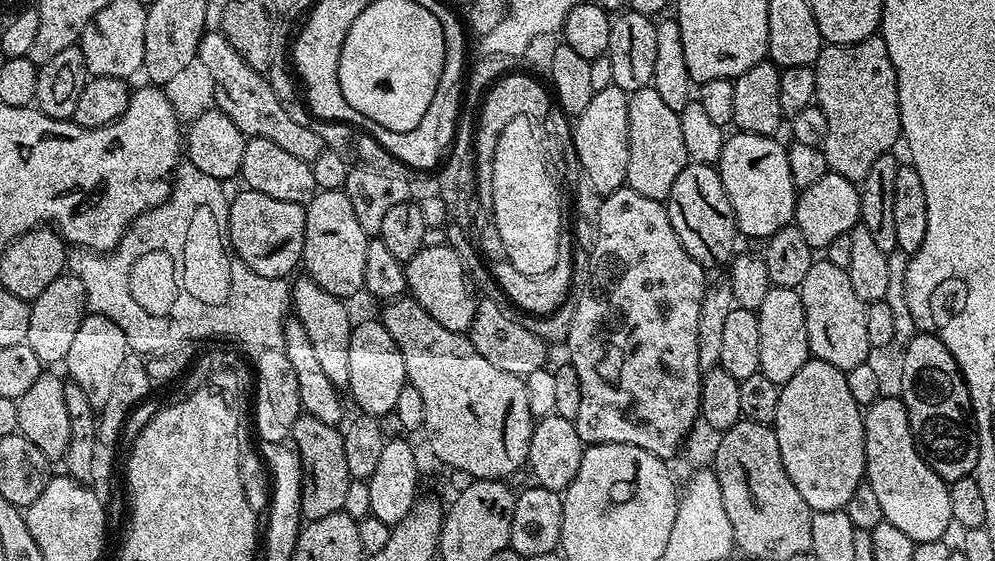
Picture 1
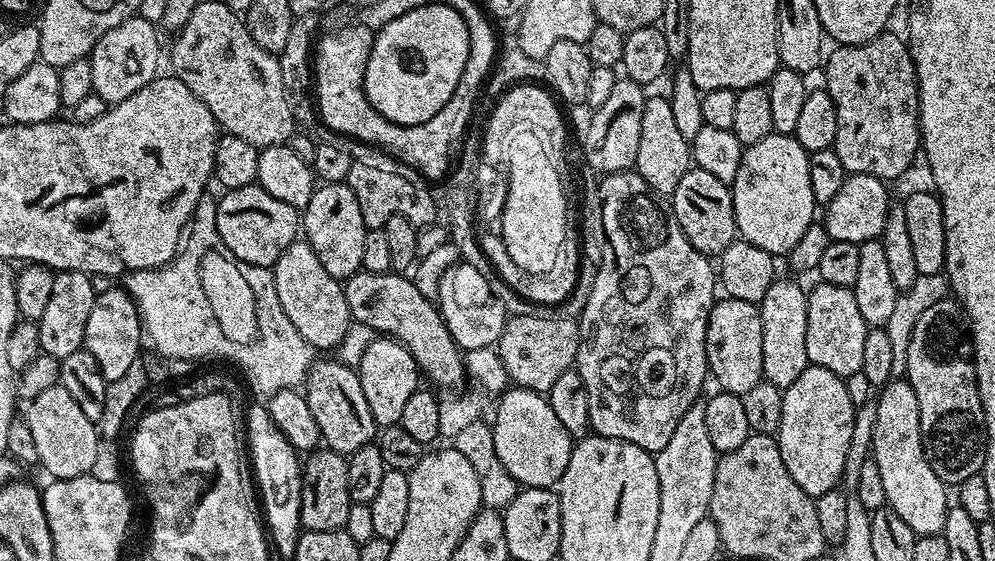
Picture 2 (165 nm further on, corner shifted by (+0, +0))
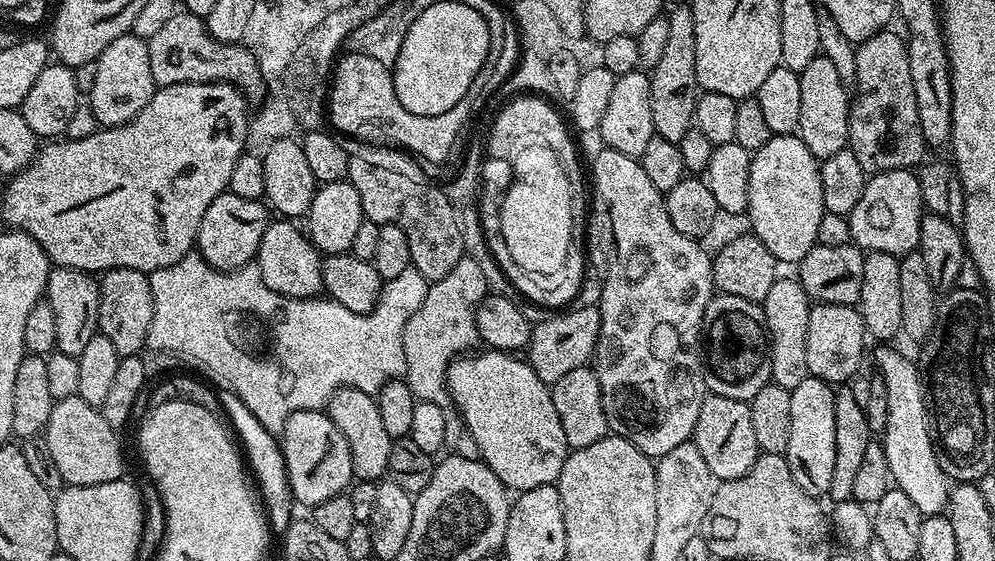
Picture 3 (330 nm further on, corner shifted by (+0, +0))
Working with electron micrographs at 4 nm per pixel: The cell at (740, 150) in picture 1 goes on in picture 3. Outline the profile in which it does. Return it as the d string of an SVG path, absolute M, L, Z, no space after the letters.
M773 134L766 146L752 153L750 202L746 213L746 219L752 223L751 235L758 237L781 265L796 266L816 245L818 225L824 214L822 178L816 156L806 150L799 135Z

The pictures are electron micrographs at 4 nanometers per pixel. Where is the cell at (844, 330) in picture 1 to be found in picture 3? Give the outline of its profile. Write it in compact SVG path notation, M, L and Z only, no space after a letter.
M813 303L810 322L806 322L806 366L809 376L833 386L847 385L861 371L864 340L866 341L866 333L859 307Z

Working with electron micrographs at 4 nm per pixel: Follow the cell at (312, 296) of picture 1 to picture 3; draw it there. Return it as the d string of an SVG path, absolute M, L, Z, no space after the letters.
M288 218L273 219L266 226L266 234L262 234L262 242L256 251L255 265L260 269L262 282L283 296L310 300L324 292L322 278L322 253L313 246L303 231L295 228Z

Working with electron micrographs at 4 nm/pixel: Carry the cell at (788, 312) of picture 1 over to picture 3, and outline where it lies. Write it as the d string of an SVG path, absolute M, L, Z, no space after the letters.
M778 278L770 286L770 294L762 301L768 327L768 341L772 343L771 383L791 390L809 375L806 366L806 322L810 322L812 304L799 279Z

